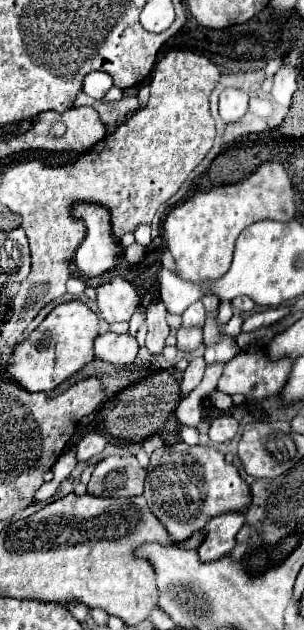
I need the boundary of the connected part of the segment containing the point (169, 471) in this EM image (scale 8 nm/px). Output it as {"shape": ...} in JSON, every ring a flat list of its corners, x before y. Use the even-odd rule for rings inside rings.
{"shape":[[184,442,172,444,172,446,162,446,150,456,148,464,148,474,146,474,146,484,144,484,144,498,148,500,148,508,152,514,162,522,166,528,168,536,172,542,182,542,190,538,192,532,198,532,204,528,204,524,220,514,226,512,242,512,244,506,250,502,250,490,246,482,240,478,238,468,234,464,226,464,224,454,210,448,210,446,188,446]]}

